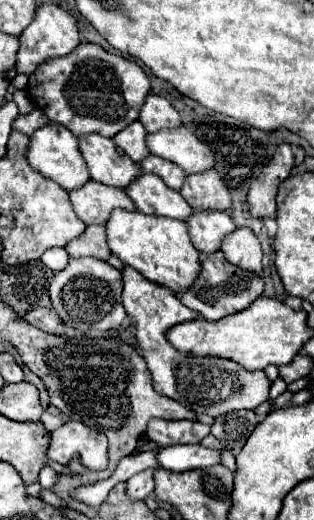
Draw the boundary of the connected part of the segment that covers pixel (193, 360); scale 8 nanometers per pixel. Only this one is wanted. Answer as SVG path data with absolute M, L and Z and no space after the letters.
M125 266L123 270L123 294L121 302L129 314L129 320L135 328L135 340L145 358L149 372L153 376L153 388L193 410L195 414L207 414L211 418L223 416L233 410L255 410L269 398L271 380L263 370L245 370L241 364L235 364L227 358L211 358L211 356L191 356L177 352L167 340L165 332L181 322L201 318L197 312L189 310L181 304L181 300L167 288L161 288L155 282L143 278L137 270Z

